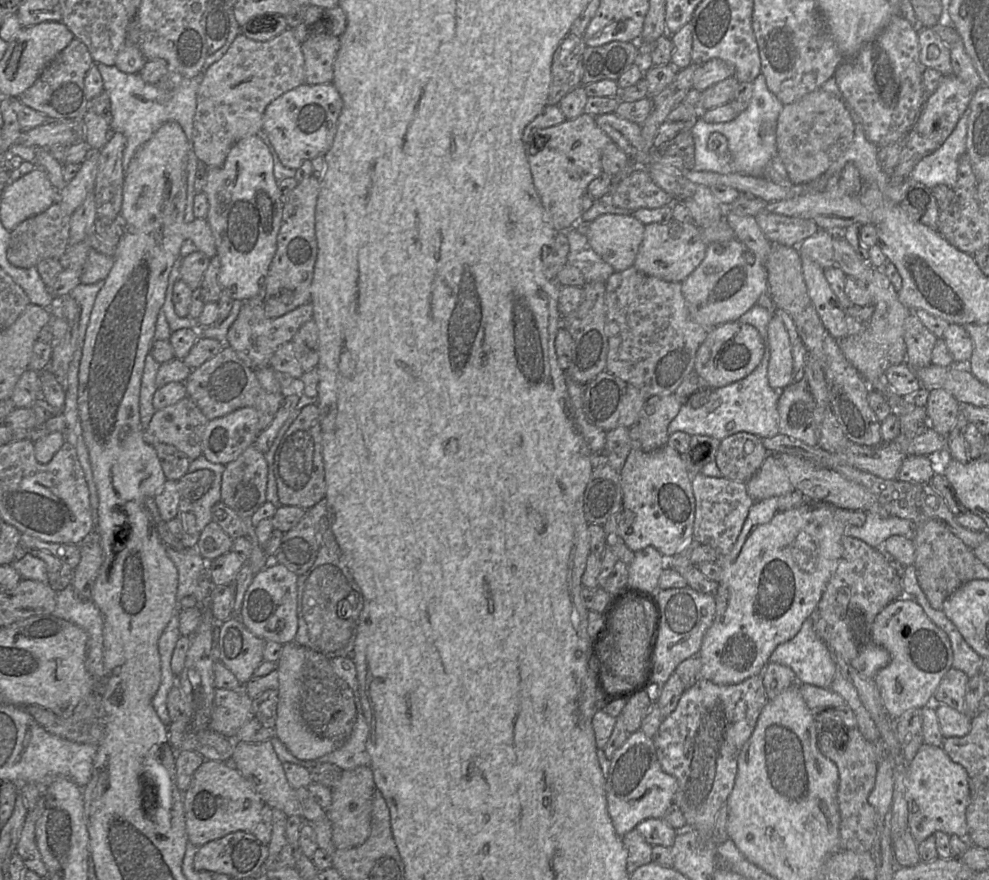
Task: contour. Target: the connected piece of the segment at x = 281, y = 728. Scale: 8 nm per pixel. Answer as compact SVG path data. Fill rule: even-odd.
M295 641L283 644L278 664L278 701L275 723L275 735L285 745L288 751L300 760L318 759L333 750L343 742L335 742L315 734L305 723L300 711L302 677L306 664L305 647Z

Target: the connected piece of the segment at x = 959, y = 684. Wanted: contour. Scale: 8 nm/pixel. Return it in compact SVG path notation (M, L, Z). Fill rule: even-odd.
M951 667L941 679L934 698L959 712L964 712L964 699L969 677L961 670Z

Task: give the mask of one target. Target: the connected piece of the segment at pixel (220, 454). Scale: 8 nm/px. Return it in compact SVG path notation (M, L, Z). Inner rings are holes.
M252 407L237 409L223 417L209 420L202 439L202 455L216 464L226 465L252 445L259 434L259 416Z

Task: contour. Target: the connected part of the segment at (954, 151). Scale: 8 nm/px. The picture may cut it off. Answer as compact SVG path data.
M967 108L942 145L921 158L913 167L909 178L932 188L944 184L953 188L958 179L959 158L966 153Z

